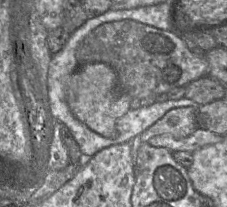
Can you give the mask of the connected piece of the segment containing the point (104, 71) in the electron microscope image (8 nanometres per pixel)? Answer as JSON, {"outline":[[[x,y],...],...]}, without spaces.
{"outline":[[[101,62],[78,66],[66,85],[66,101],[72,114],[89,129],[106,138],[117,137],[116,121],[130,109],[132,99],[119,87],[114,69]]]}

